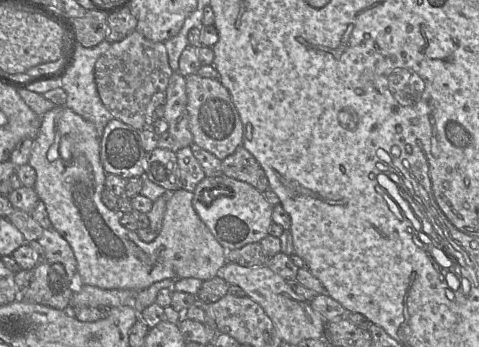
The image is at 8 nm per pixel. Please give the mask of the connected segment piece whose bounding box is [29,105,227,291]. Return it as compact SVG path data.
M56 105L42 116L41 127L36 138L33 140L29 165L36 171L36 182L34 189L39 197L39 201L43 202L49 219L55 229L64 239L67 240L73 250L77 262L77 283L83 285L95 286L105 290L124 289L141 291L148 288L153 283L164 279L179 280L184 278L197 278L201 281L206 281L214 278L219 274L222 267L226 264L226 250L217 241L206 224L198 216L193 207L193 193L184 189L178 189L173 192L168 192L166 210L163 217L162 229L157 237L152 242L144 242L139 238L135 231L130 231L120 223L120 215L109 209L102 201L102 192L105 189L106 172L100 159L101 136L98 133L95 125L84 119L65 105Z

